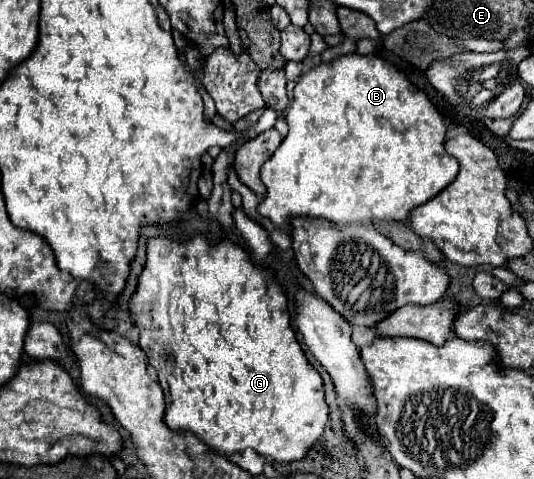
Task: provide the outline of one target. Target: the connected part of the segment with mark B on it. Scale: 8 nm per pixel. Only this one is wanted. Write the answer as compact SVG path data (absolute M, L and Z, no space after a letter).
M348 53L300 75L286 123L290 127L288 135L262 165L266 197L258 205L258 213L282 231L290 231L292 215L326 217L338 225L356 225L370 219L404 221L412 207L426 203L450 185L460 169L458 161L444 149L446 125L436 105L380 55Z

